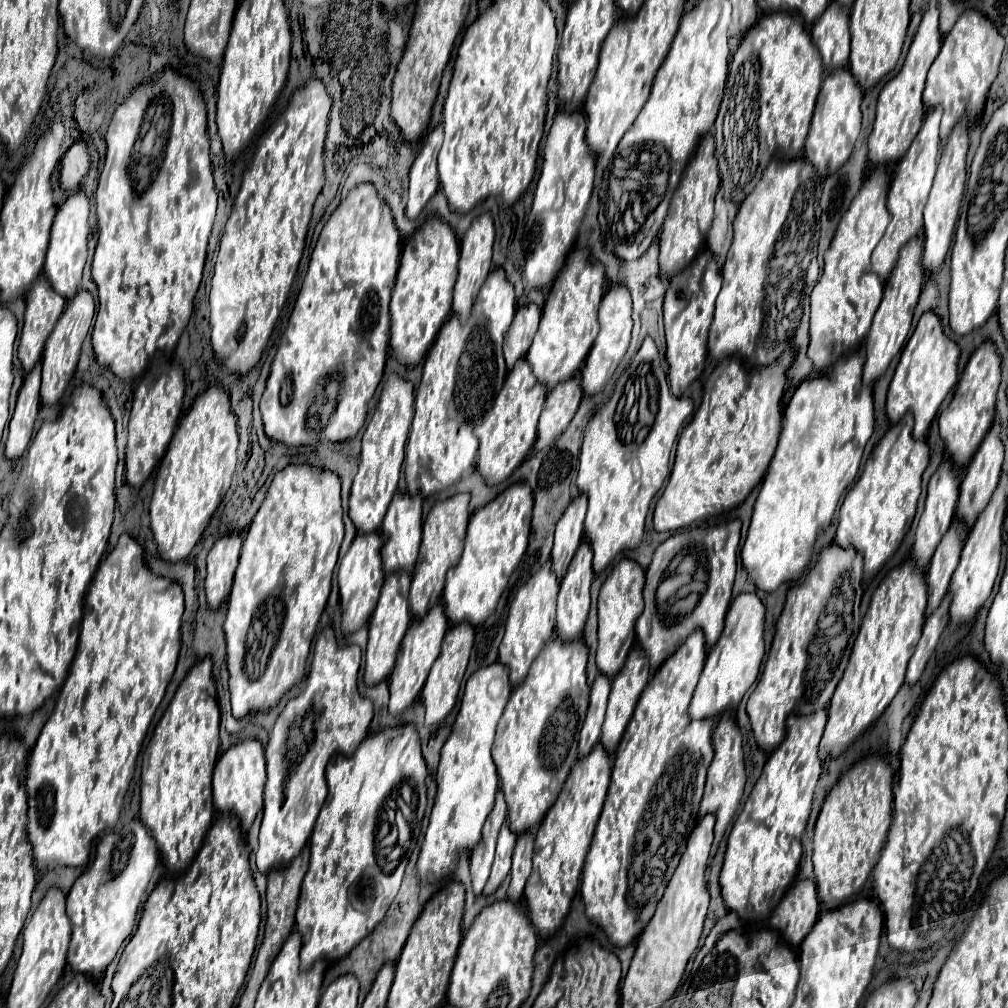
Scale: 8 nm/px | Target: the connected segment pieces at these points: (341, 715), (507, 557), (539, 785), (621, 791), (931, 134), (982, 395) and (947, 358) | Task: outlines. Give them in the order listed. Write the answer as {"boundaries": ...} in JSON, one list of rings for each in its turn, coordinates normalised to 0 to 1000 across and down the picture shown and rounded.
{"boundaries":[[[[320,624],[313,636],[303,684],[285,697],[267,729],[263,741],[263,801],[255,842],[255,860],[259,866],[267,866],[273,860],[285,860],[299,846],[324,791],[322,761],[328,749],[332,745],[348,749],[364,731],[370,713],[370,697],[354,686],[356,660],[358,644],[354,640],[338,644],[330,624]]],[[[511,479],[493,495],[469,509],[463,523],[459,553],[453,563],[445,564],[439,586],[441,610],[447,618],[461,616],[465,620],[479,620],[481,614],[491,608],[507,568],[521,551],[523,533],[527,527],[527,507],[529,487],[523,479]]],[[[547,632],[545,640],[541,640],[533,656],[529,656],[523,674],[507,688],[507,693],[493,721],[493,731],[489,737],[489,755],[493,759],[497,785],[501,787],[501,795],[505,799],[505,820],[509,822],[509,826],[523,826],[539,814],[541,807],[551,797],[568,757],[572,755],[574,725],[584,699],[584,680],[580,662],[582,640],[576,634],[557,636],[555,632]]],[[[691,624],[648,670],[632,697],[632,703],[628,707],[630,711],[624,715],[612,741],[604,787],[578,860],[576,890],[582,910],[602,926],[606,936],[614,939],[626,938],[646,914],[650,900],[656,894],[658,884],[682,840],[682,832],[693,813],[691,805],[697,791],[699,769],[707,753],[705,719],[689,719],[682,709],[682,701],[697,666],[697,658],[699,634],[695,624]]],[[[934,108],[920,112],[914,128],[902,146],[902,152],[898,152],[898,156],[894,158],[894,164],[890,164],[888,176],[884,180],[884,188],[882,188],[882,195],[880,195],[880,207],[884,211],[884,221],[864,255],[864,269],[870,271],[876,279],[882,277],[882,273],[892,257],[894,245],[902,237],[916,233],[916,205],[920,201],[920,195],[922,195],[922,189],[926,184],[926,176],[930,170],[932,154],[934,154],[932,122],[934,122]]],[[[977,338],[967,350],[963,352],[951,380],[945,392],[945,398],[938,408],[932,412],[932,428],[934,436],[939,441],[939,447],[947,459],[949,465],[957,463],[967,447],[971,445],[973,438],[977,436],[979,428],[985,422],[987,416],[987,394],[993,378],[993,354],[989,350],[989,344],[983,338]]],[[[924,309],[916,311],[916,314],[910,320],[910,326],[906,328],[904,336],[900,338],[900,342],[894,350],[886,378],[882,382],[882,392],[880,392],[882,418],[888,422],[898,412],[898,408],[904,408],[908,414],[906,434],[918,436],[918,430],[920,430],[926,414],[930,412],[932,402],[936,400],[939,390],[949,380],[949,372],[951,372],[949,356],[951,356],[951,344],[947,338],[943,338],[936,330],[932,314]]]]}

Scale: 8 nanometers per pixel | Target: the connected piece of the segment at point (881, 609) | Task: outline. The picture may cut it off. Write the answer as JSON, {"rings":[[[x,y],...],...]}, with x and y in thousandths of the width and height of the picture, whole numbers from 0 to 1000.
{"rings":[[[898,557],[874,576],[870,586],[866,588],[864,602],[856,612],[838,670],[824,693],[820,721],[813,741],[814,753],[832,751],[864,717],[872,713],[872,709],[886,695],[892,682],[896,680],[900,656],[914,632],[918,600],[918,570],[908,563],[906,557]]]}

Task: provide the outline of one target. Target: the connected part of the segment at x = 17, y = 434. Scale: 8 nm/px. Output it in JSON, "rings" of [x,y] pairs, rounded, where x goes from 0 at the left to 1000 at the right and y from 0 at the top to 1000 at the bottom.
{"rings":[[[41,360],[35,362],[35,366],[33,366],[33,370],[29,370],[29,374],[25,374],[23,384],[21,384],[19,394],[17,394],[15,410],[13,410],[11,420],[9,420],[5,453],[11,457],[21,455],[25,445],[29,443],[35,416],[37,416],[37,408],[41,404],[39,384],[41,384]]]}

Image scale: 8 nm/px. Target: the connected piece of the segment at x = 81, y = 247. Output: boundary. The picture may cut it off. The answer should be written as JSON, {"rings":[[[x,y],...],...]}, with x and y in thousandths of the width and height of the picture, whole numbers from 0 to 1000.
{"rings":[[[82,189],[70,193],[55,213],[55,221],[51,227],[51,241],[45,257],[45,275],[51,285],[61,291],[64,297],[72,297],[78,289],[78,281],[82,275],[82,265],[86,259],[86,233],[88,233],[88,199]]]}

